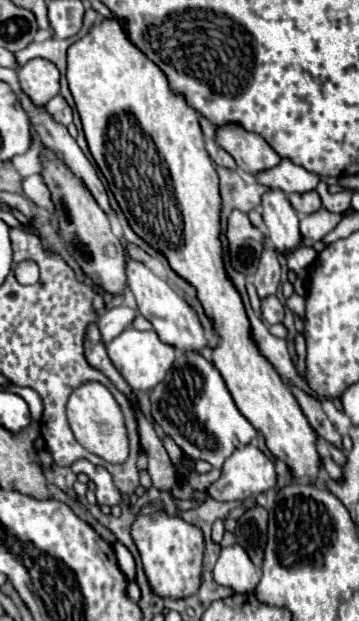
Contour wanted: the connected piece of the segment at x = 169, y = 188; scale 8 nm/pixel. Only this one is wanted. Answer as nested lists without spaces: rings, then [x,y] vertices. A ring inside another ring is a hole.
[[[103,20],[95,24],[87,36],[77,40],[67,52],[67,80],[73,94],[77,112],[83,122],[83,132],[89,150],[109,182],[109,188],[119,202],[133,232],[163,254],[169,266],[197,290],[197,298],[213,322],[213,330],[219,344],[213,348],[213,364],[221,372],[237,408],[257,428],[267,442],[271,454],[291,468],[295,478],[317,476],[321,458],[315,450],[317,434],[309,428],[297,400],[289,386],[281,380],[275,366],[261,354],[257,342],[251,338],[251,324],[241,300],[239,290],[231,282],[223,264],[221,244],[221,194],[219,178],[211,156],[205,150],[203,132],[199,126],[199,114],[191,110],[183,96],[171,92],[165,74],[143,54],[129,44],[119,20]]]

